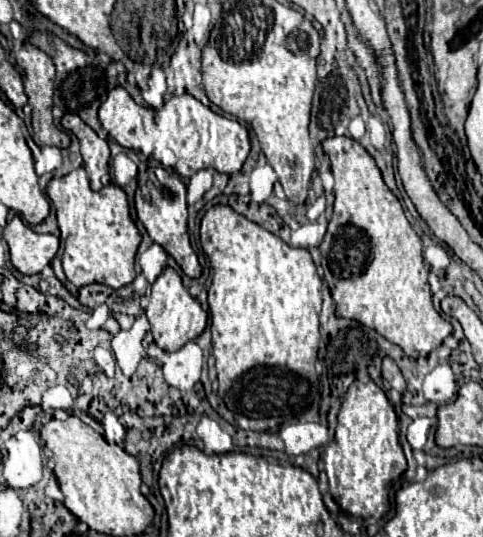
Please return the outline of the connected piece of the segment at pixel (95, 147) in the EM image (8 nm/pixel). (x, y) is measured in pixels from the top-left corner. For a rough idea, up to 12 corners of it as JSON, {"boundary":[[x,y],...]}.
{"boundary":[[65,114],[61,126],[81,144],[91,190],[103,188],[109,172],[109,145],[77,114]]}

